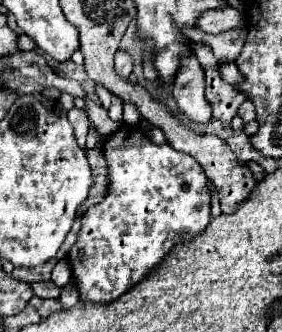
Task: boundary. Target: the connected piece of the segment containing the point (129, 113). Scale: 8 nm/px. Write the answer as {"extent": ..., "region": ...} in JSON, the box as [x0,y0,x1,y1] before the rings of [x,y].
{"extent":[123,102,140,126],"region":[[[124,102],[123,105],[123,121],[129,126],[136,126],[140,120],[140,115],[134,104]]]}

